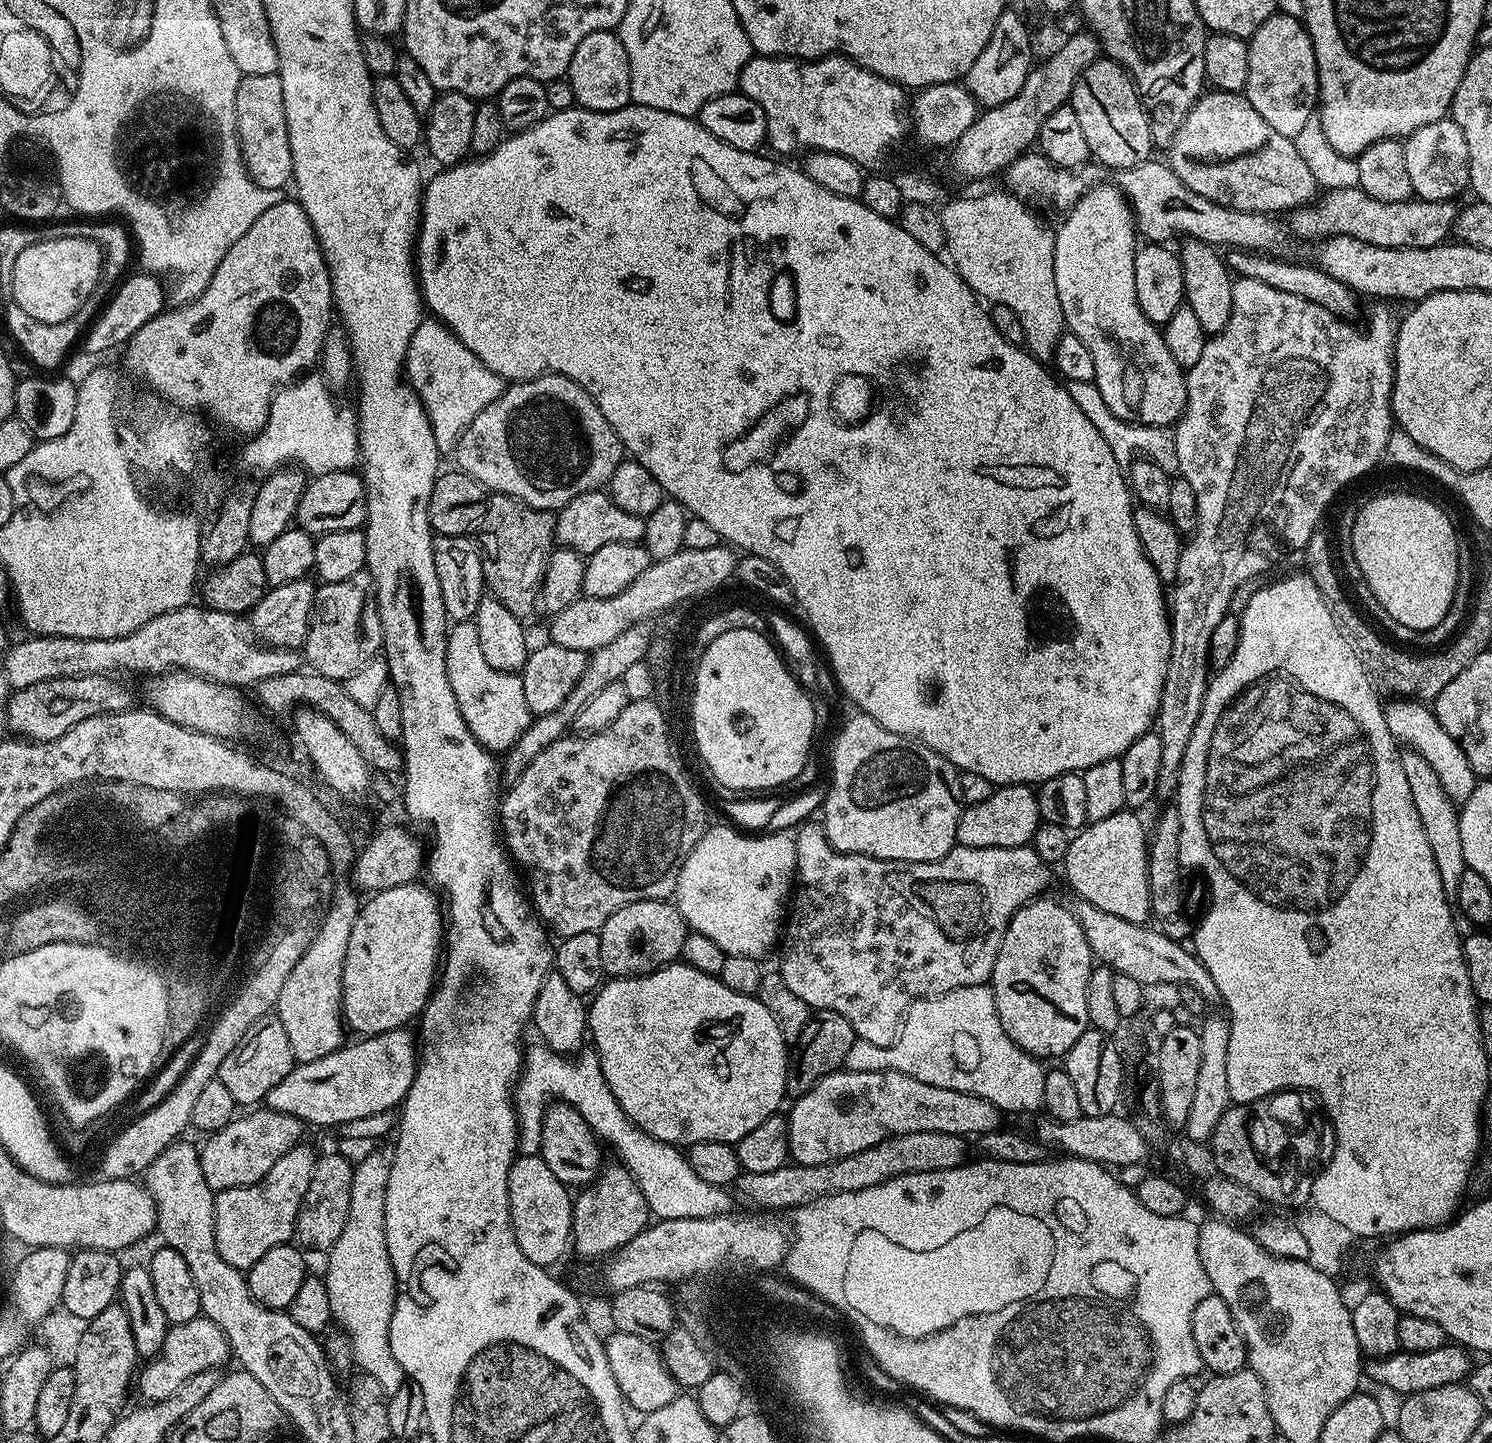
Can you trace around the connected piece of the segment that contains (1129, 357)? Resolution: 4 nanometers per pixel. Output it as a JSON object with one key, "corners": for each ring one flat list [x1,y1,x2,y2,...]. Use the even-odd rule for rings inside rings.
{"corners":[[1097,183,1089,188,1088,191,1082,194,1082,198,1078,198,1078,202,1074,207,1067,209,1065,216,1068,217,1061,222,1060,228,1055,229,1054,286,1058,286,1058,302,1062,302,1062,314,1064,315,1067,331,1073,332,1078,338,1082,338,1086,350,1090,350,1090,358,1094,358,1094,383,1098,394,1102,394,1102,399,1106,401,1106,406,1110,406,1110,414,1114,414,1131,424,1167,428,1175,425,1176,421,1184,414,1184,407,1186,406,1184,378,1186,372,1185,369,1178,366,1178,362,1174,362,1170,350,1166,350,1163,331,1157,325,1152,324,1150,318,1146,318,1146,314,1142,314,1142,306,1138,306,1138,294,1134,294,1134,258,1138,247,1138,233,1136,221,1132,218,1132,208,1128,205,1128,199,1121,194,1115,183,1099,184]]}

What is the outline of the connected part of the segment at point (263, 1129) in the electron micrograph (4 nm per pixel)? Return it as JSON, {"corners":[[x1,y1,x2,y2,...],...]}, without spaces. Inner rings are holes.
{"corners":[[267,1106,245,1112,248,1112,245,1116,244,1113,237,1115,236,1119,222,1126,222,1130,211,1133,204,1145,199,1145,202,1178,213,1193,258,1182,268,1173,270,1166,282,1158,282,1154,301,1143,302,1121,298,1118,276,1112]]}

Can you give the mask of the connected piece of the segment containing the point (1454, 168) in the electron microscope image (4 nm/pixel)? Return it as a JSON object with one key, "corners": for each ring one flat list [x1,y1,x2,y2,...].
{"corners":[[1451,118,1430,122,1430,126,1422,126,1410,133,1403,146,1410,186,1419,199,1455,201,1456,195,1469,187,1470,150,1466,150,1466,134,1462,134,1462,126,1458,126,1458,122]]}

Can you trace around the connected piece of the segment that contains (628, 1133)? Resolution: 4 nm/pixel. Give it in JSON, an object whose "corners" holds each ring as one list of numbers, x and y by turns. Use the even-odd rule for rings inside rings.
{"corners":[[536,1042,533,1048,529,1047,524,1053,524,1066,518,1081,518,1091,522,1094,524,1102,524,1116,528,1122,528,1140,524,1140,524,1149,519,1155,534,1156,540,1150,540,1124,544,1120,544,1109,557,1100,569,1104,574,1110,586,1118,590,1130,605,1145,608,1144,616,1151,615,1159,623,1164,624,1169,629,1172,638,1182,642,1194,648,1203,649,1213,653,1217,662,1220,673,1220,674,1218,710,1218,711,1216,722,1216,733,1206,734,1200,725,1189,718,1186,710,1186,710,1182,702,1182,694,1170,690,1170,690,1162,687,1155,677,1145,667,1144,650,1134,646,1134,638,1127,629,1116,618,1106,610,1086,606,1086,606,1078,600,1069,600,1059,594,1050,581,1050,575,1053,574,1058,569,1058,563,1052,555,1052,543,1042]]}

